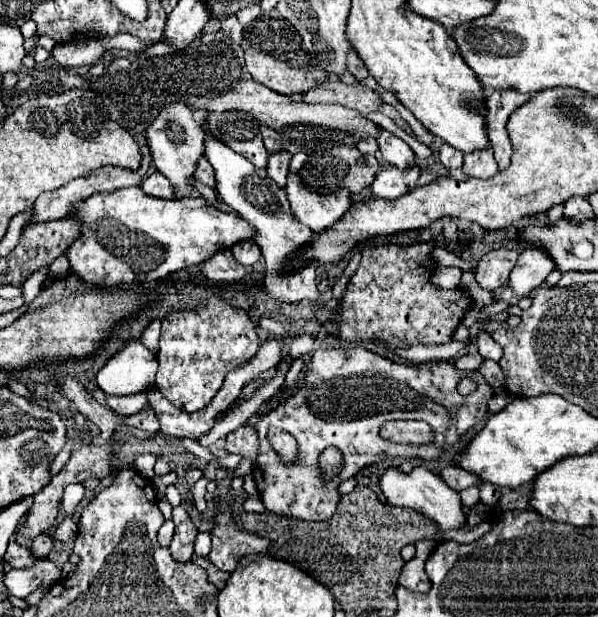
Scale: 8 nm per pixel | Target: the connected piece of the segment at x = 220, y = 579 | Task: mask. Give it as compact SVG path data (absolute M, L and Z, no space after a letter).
M197 557L193 562L204 568L208 574L208 580L220 591L226 584L230 574L218 570L209 560L208 557Z

